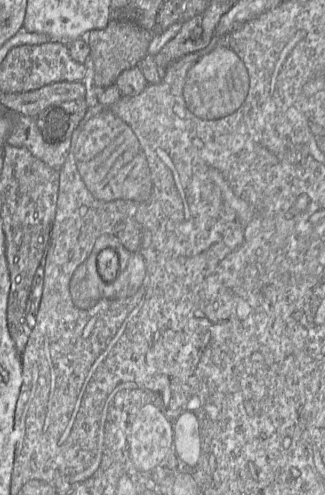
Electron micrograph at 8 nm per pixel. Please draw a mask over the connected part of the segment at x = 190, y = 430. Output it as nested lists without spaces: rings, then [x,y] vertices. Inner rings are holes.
[[[193,413],[182,414],[174,422],[173,452],[190,466],[195,466],[200,454],[199,424]]]

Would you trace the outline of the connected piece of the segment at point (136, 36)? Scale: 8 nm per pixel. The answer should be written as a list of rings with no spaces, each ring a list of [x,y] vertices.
[[[112,19],[105,28],[89,31],[90,57],[94,66],[94,84],[92,89],[86,90],[85,101],[88,108],[99,104],[99,97],[103,91],[114,85],[124,70],[137,66],[148,54],[148,46],[152,37],[151,31],[132,22]]]

